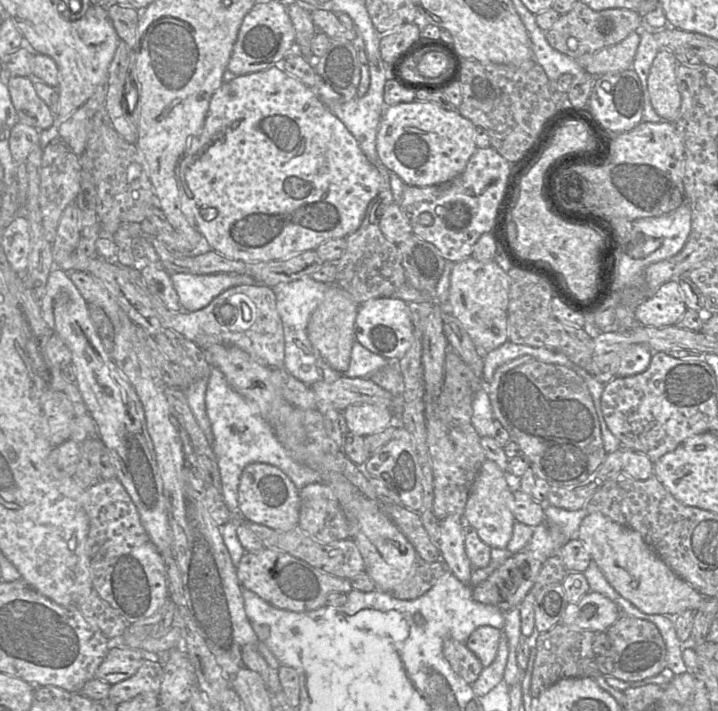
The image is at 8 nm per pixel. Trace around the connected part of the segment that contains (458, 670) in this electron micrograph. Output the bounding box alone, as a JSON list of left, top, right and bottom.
[443,638,484,684]

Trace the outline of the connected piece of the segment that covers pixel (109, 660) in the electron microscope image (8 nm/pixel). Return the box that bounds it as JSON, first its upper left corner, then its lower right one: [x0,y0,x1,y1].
[96,646,144,685]

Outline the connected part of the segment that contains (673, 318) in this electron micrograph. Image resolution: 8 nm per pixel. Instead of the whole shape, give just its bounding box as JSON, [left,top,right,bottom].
[635,279,686,327]

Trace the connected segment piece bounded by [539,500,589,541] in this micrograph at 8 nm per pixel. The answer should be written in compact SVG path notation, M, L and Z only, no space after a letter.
M547 500L539 502L544 508L546 523L554 540L564 536L566 541L577 539L580 524L589 513L585 508L570 511L551 505Z

